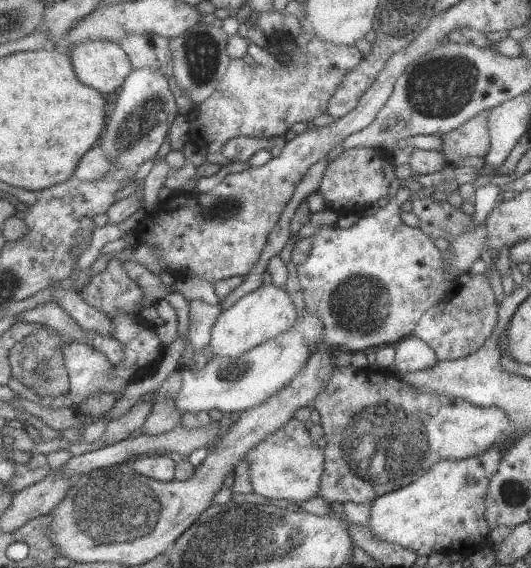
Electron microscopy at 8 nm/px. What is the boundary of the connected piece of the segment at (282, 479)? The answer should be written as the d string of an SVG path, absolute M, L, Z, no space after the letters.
M292 418L276 433L259 441L244 457L250 464L250 481L253 492L268 497L301 502L317 496L325 468L325 451L317 446L306 430L303 421Z

